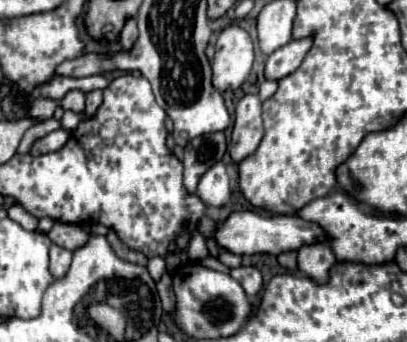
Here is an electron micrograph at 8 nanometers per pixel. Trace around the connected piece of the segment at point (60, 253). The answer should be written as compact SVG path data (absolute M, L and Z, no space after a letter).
M58 245L50 247L50 273L56 279L66 275L66 271L70 269L70 263L72 263L72 253L70 251L66 251L64 247L58 247Z

